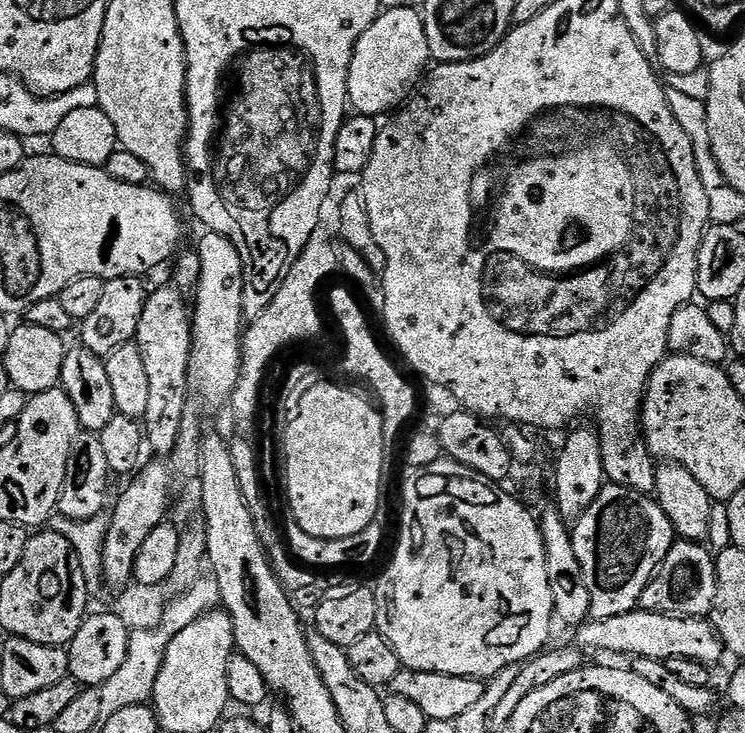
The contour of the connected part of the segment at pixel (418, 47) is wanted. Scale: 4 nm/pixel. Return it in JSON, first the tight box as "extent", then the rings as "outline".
{"extent":[348,8,430,118],"outline":[[[414,8],[381,11],[366,34],[358,38],[352,55],[348,71],[348,99],[351,107],[359,115],[373,118],[380,118],[383,112],[391,113],[399,109],[421,83],[429,64],[430,53],[423,15]]]}

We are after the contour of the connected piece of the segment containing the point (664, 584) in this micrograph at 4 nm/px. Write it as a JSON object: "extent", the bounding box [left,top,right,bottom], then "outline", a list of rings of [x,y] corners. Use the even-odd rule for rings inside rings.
{"extent":[639,539,719,618],"outline":[[[677,539],[646,586],[639,607],[663,616],[708,618],[713,615],[719,589],[716,556],[703,543]]]}

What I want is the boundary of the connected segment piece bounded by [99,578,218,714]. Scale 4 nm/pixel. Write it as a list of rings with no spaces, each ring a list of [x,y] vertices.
[[[200,579],[188,594],[178,598],[177,601],[163,609],[162,615],[164,617],[161,618],[160,625],[157,628],[148,628],[145,632],[133,631],[126,662],[122,662],[122,666],[118,669],[118,674],[114,674],[114,678],[110,678],[99,687],[102,694],[102,710],[104,713],[111,714],[131,704],[142,704],[151,701],[154,682],[158,682],[158,670],[162,670],[162,662],[168,649],[168,643],[182,629],[190,626],[192,621],[196,620],[199,615],[206,612],[209,606],[215,605],[217,600],[218,593],[215,579]]]

